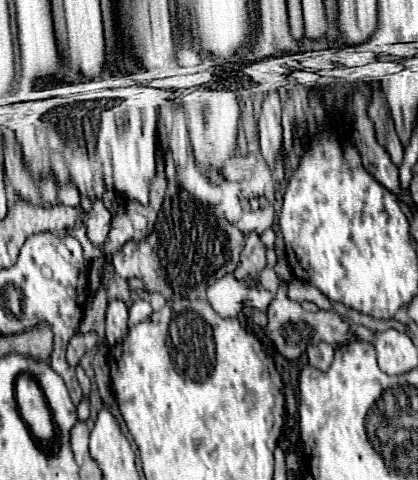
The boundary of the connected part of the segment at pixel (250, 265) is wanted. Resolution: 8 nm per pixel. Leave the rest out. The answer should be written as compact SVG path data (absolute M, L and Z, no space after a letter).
M249 234L245 238L245 246L243 246L243 252L241 252L241 258L233 276L237 280L245 280L245 278L257 280L263 268L265 268L265 246L257 234Z

